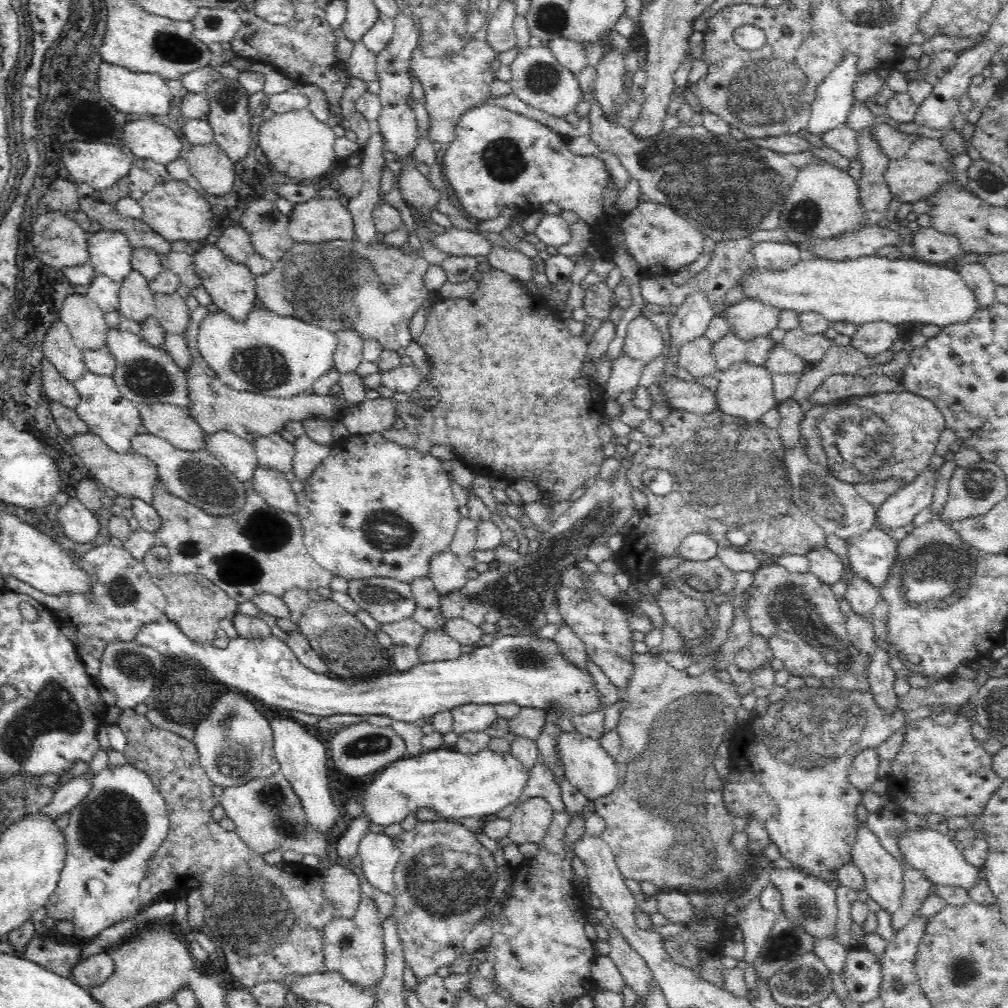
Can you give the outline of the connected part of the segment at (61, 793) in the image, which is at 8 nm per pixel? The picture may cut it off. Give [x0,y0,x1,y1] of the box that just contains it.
[39,774,95,822]

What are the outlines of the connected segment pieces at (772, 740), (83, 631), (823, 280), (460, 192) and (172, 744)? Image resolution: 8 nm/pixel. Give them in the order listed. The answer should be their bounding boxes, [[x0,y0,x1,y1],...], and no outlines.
[[723,675,909,882],[58,543,165,660],[740,255,979,327],[443,103,611,226],[116,708,337,989]]

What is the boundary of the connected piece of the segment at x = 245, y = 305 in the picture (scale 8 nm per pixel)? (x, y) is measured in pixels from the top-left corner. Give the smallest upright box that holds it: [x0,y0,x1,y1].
[193,244,255,322]

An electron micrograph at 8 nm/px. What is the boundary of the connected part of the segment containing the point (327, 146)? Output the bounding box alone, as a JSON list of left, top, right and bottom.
[258,109,336,180]

